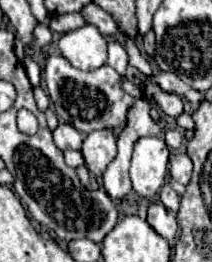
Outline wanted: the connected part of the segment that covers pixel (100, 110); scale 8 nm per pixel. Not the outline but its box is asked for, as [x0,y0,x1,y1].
[44,55,134,133]

